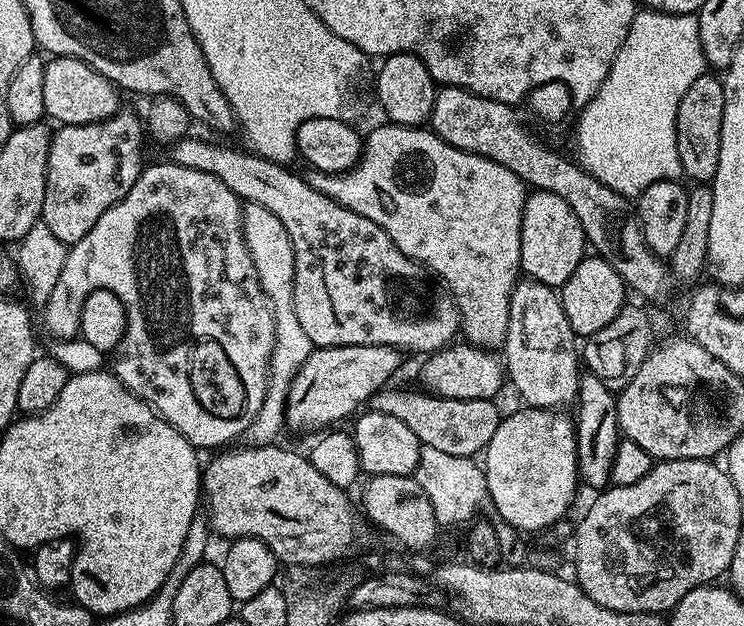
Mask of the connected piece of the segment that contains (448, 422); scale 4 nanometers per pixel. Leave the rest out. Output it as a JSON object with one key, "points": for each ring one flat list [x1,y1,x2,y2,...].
{"points":[[382,387,372,395,371,411,394,414,394,418,402,418,402,423,410,426,410,431,418,437,421,445,442,450,443,453,479,457,487,449,490,438,494,438,494,430,498,430,502,419,502,411,500,412,495,399,459,400,434,396,427,390,399,392,392,387]]}

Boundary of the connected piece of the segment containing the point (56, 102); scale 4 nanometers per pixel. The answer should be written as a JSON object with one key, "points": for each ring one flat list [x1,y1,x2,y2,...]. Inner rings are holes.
{"points":[[57,56,45,63,42,91,42,98,46,102,45,113,60,120,56,122,61,125,102,122,113,116,121,107,121,93,116,85,102,74,98,74,98,70,73,56]]}

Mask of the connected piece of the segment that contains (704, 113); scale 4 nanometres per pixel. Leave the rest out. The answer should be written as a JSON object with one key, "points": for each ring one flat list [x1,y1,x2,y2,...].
{"points":[[711,75,694,78,694,82,690,82,690,90,686,90,686,94,682,94,682,102,678,102,678,162,682,162,683,175,689,176,692,182,711,182,716,177,718,154,722,150,722,114,726,110,726,98,723,83]]}

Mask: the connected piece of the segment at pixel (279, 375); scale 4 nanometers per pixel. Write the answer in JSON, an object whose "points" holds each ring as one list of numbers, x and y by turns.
{"points":[[294,266,291,268,260,268,258,278,262,290,268,296,268,303,272,305,272,318,274,321,274,339,272,341,272,357,268,363,268,389,266,398,262,402,262,410,250,422,246,433,249,445,270,444,277,438,280,427,285,427,284,407,288,401,288,391,294,382,294,374,302,370,302,362,312,352,314,345,310,338,306,338,306,330,298,322,298,314,294,314,294,302,288,304,288,296,294,298]]}

